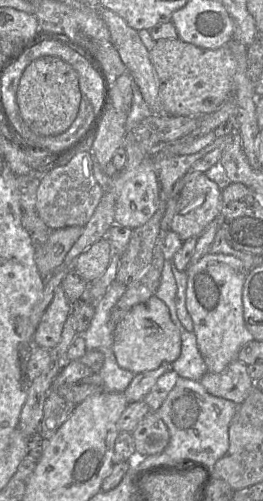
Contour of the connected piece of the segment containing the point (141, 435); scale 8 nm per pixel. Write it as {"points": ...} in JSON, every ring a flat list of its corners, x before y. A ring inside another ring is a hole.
{"points":[[149,412,132,433,136,452,142,456,159,454,170,441,169,431,162,419]]}

